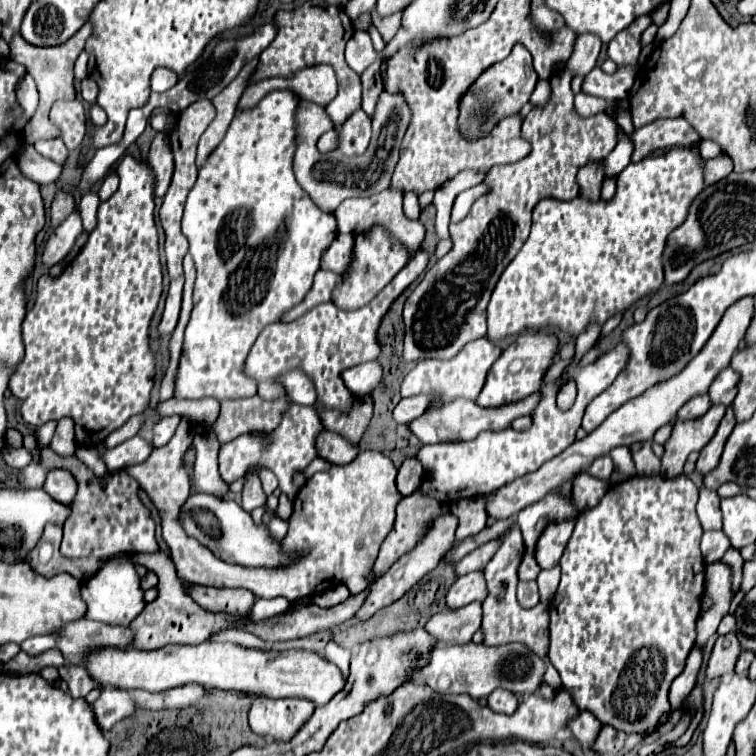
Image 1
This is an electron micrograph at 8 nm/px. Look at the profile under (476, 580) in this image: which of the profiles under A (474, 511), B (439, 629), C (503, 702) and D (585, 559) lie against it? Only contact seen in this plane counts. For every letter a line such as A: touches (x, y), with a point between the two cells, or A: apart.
A: apart
B: touches (465, 605)
C: apart
D: apart

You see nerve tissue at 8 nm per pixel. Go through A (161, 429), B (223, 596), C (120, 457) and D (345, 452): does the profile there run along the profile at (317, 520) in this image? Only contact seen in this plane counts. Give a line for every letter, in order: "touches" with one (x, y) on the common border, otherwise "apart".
A: touches (171, 437)
B: touches (226, 587)
C: touches (141, 462)
D: touches (347, 463)

